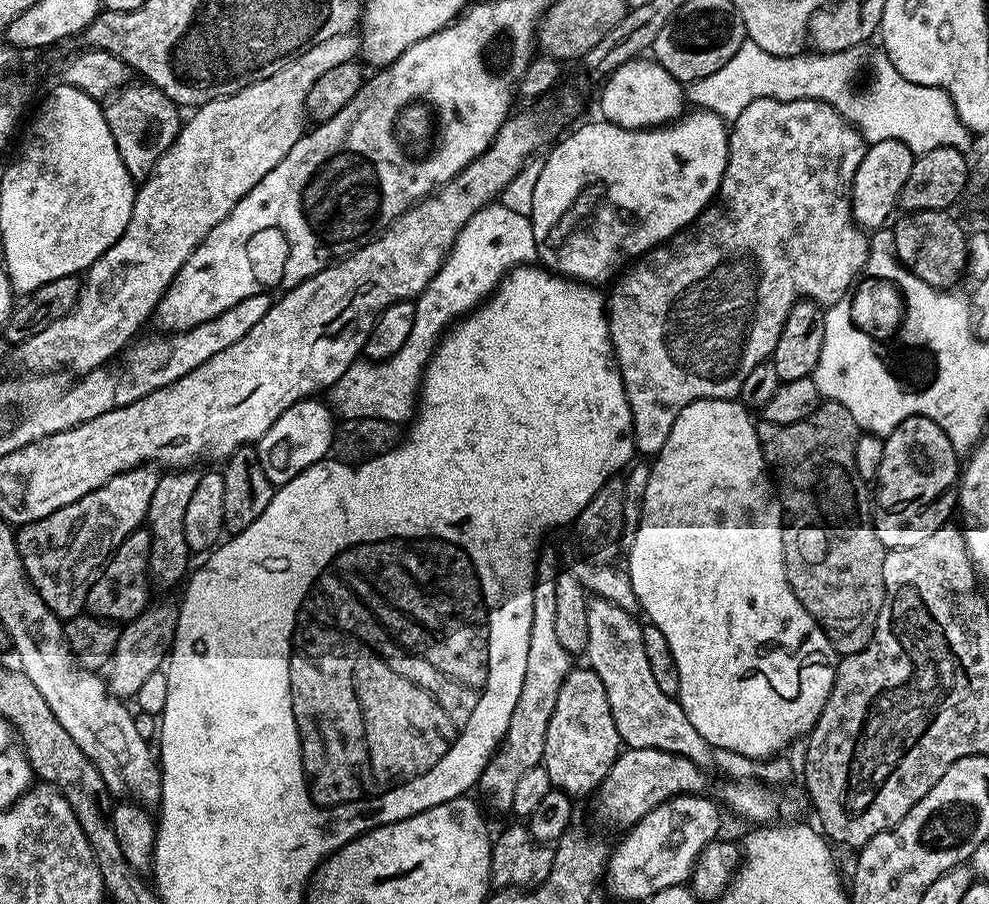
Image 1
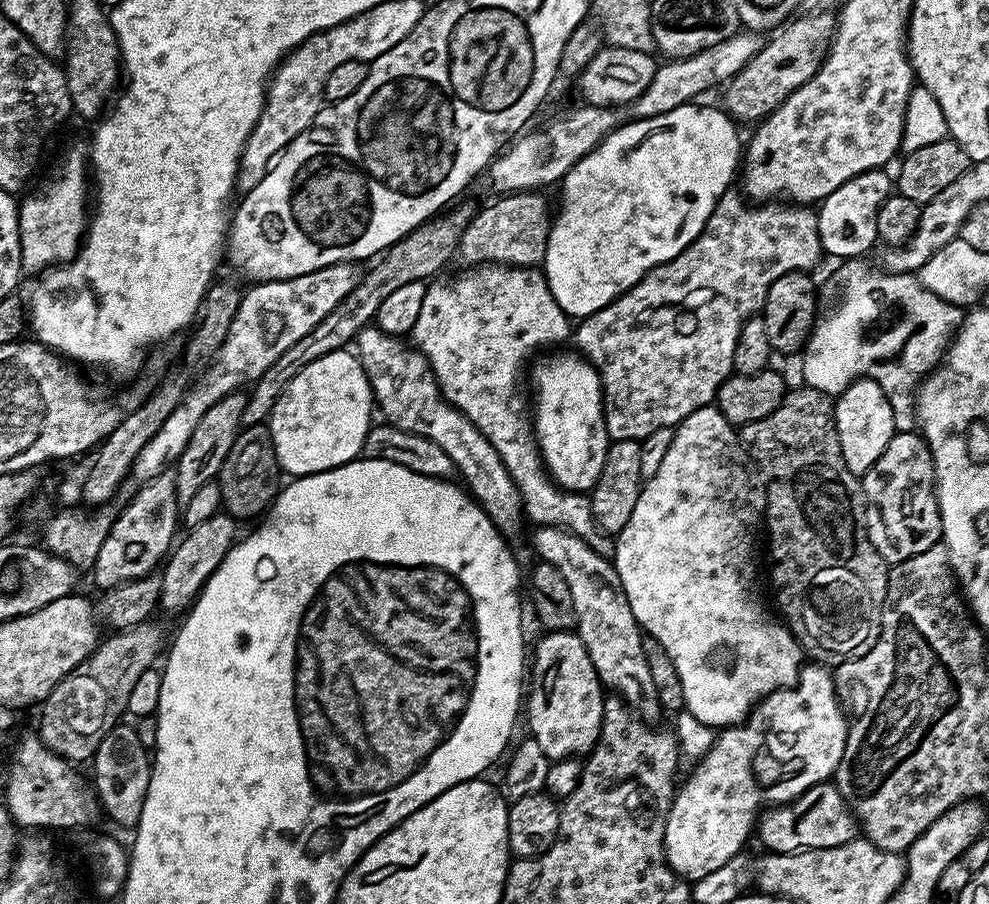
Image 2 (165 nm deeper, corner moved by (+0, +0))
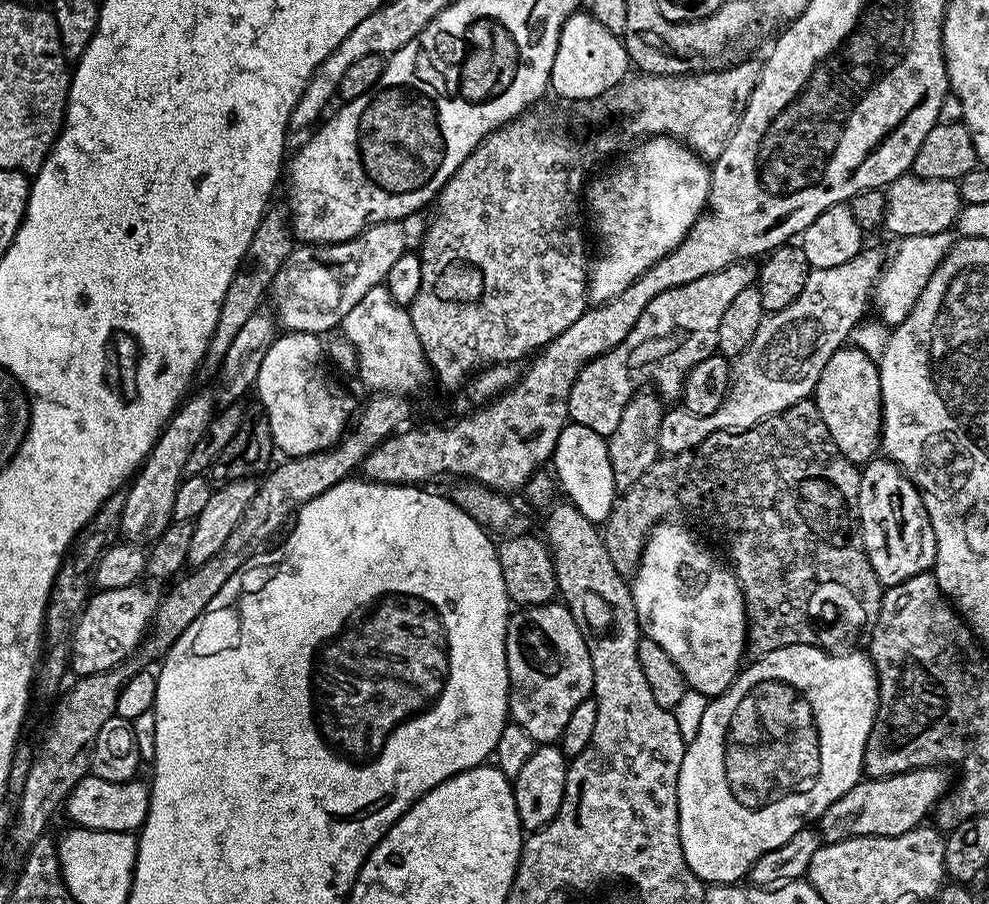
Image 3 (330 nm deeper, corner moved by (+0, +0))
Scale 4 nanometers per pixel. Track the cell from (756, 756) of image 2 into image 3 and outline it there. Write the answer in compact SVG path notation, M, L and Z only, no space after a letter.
M815 643L788 644L777 646L765 651L761 660L756 660L752 665L745 667L737 676L733 684L723 689L721 696L712 696L706 706L706 714L702 714L702 722L698 726L698 734L687 741L682 758L682 770L678 774L678 814L680 815L680 841L682 854L686 854L686 866L694 870L694 874L705 885L714 884L740 884L751 873L754 862L770 850L778 850L798 834L813 817L823 816L824 811L834 802L859 784L864 776L864 755L866 742L870 738L870 730L876 721L878 710L878 682L876 681L876 668L872 664L871 656L863 651L852 652L848 650L825 650Z

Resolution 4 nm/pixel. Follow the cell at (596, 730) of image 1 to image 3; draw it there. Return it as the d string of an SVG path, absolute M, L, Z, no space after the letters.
M563 602L513 611L508 617L506 658L511 719L522 726L522 730L526 730L537 745L559 741L578 702L592 696L590 654L580 632L580 624L574 622Z

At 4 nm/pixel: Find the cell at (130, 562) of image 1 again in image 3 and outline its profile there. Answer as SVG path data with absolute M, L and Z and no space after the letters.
M211 391L194 392L181 403L172 419L164 425L155 446L140 465L140 471L136 473L127 489L124 509L120 515L120 530L125 541L141 546L151 545L173 521L174 498L178 494L181 480L185 477L186 458L190 458L190 450L198 446L198 438L206 434L206 426L210 426L218 408Z

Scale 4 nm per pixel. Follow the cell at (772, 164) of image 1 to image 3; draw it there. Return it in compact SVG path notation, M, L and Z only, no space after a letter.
M755 263L725 264L722 270L707 272L702 278L694 278L694 282L655 296L623 342L594 358L580 371L570 390L567 419L607 438L618 430L622 410L645 386L651 385L665 401L679 401L686 374L718 349L718 326L722 314L726 314L726 306L742 290L753 287L757 276Z

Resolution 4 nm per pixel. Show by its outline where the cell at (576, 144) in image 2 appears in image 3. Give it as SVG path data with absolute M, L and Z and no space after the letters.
M412 212L401 220L387 220L381 224L373 224L359 232L346 242L327 246L300 246L293 251L291 257L280 267L270 289L270 304L279 327L293 332L314 332L325 334L333 328L339 329L340 323L358 306L359 300L374 286L384 284L390 274L390 266L402 258L402 254L416 252L424 242L424 234L428 230L429 217L420 212Z

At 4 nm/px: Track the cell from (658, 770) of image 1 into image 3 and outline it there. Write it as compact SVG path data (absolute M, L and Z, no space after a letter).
M943 767L915 768L893 776L861 779L834 806L824 811L818 820L818 831L827 843L859 836L897 836L925 823L928 811L935 809L947 797L950 780Z

